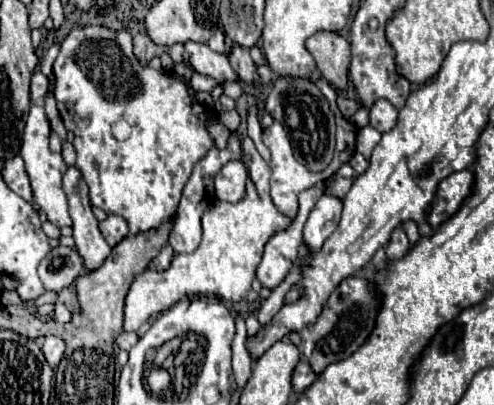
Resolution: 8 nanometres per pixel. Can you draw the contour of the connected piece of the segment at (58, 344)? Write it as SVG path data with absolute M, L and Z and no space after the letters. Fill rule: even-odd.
M48 336L48 338L44 340L42 352L44 352L44 356L46 356L48 364L50 364L52 368L58 368L60 360L62 360L62 356L64 356L64 342L62 342L62 338Z

